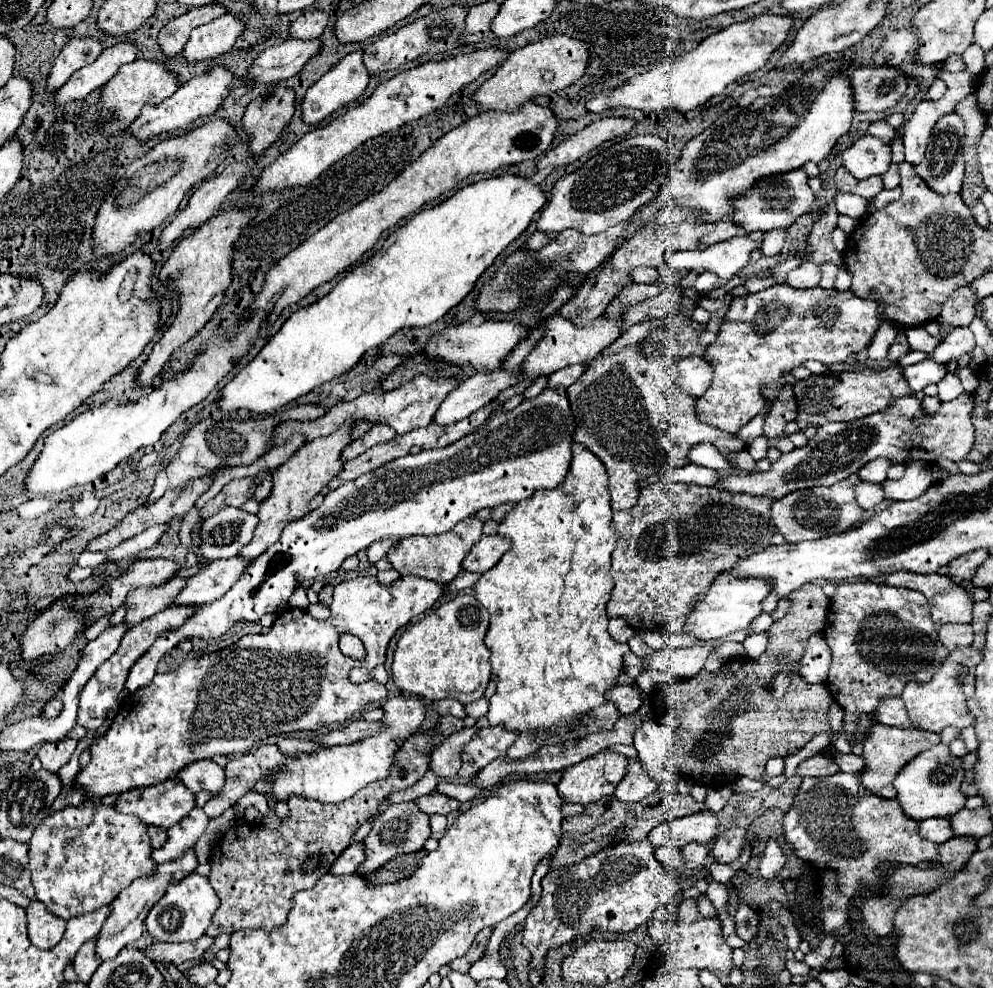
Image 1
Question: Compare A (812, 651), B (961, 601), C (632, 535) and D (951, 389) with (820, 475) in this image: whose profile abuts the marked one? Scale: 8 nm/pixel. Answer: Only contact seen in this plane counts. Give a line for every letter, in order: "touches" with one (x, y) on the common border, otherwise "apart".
A: apart
B: apart
C: touches (742, 492)
D: touches (954, 397)

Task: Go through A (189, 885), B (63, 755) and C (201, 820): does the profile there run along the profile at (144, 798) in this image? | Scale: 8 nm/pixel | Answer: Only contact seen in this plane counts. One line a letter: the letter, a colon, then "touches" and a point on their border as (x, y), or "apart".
A: apart
B: apart
C: touches (181, 819)

